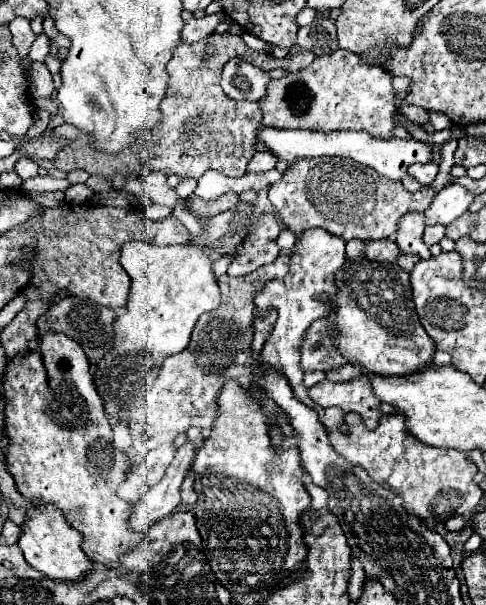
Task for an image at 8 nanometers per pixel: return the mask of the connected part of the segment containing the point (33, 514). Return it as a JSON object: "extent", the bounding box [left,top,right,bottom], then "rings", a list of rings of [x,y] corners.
{"extent":[18,505,94,581],"rings":[[[54,505],[30,507],[26,513],[26,525],[22,525],[22,535],[18,545],[30,567],[54,581],[82,581],[94,569],[94,563],[82,551],[84,537],[72,529],[64,515]]]}

